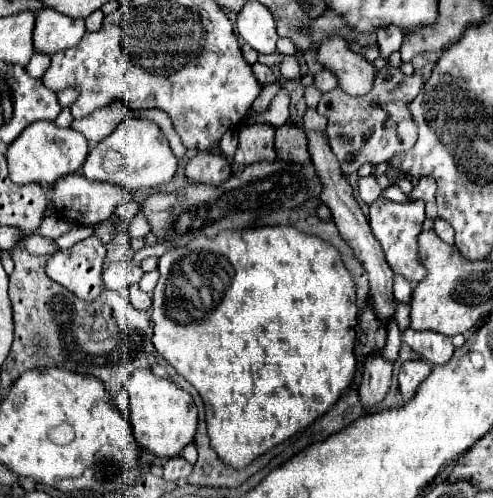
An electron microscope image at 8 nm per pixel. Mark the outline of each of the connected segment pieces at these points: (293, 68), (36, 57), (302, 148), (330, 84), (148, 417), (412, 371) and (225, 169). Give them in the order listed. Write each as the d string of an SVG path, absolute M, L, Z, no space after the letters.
M284 55L280 63L280 73L284 81L298 81L300 79L300 65L292 55Z
M34 53L34 55L32 55L32 61L30 61L28 67L26 67L26 71L28 71L32 77L42 79L48 67L50 67L50 57L44 55L44 53Z
M286 123L276 129L276 155L280 161L294 161L296 165L310 163L308 139L294 123Z
M320 71L320 73L316 73L316 77L314 77L314 87L316 87L318 91L326 93L328 89L334 89L334 87L336 87L336 79L334 79L332 73Z
M134 369L128 381L132 435L140 447L156 457L174 457L194 439L198 409L190 393L176 387L170 379L156 377L150 369Z
M416 359L416 361L406 361L402 363L400 367L400 373L398 373L398 383L400 383L400 393L404 399L410 399L410 395L414 395L414 391L418 389L418 385L432 373L432 367L422 361L422 359Z
M198 153L186 165L186 179L190 183L204 183L210 187L220 187L232 175L228 159L214 153Z

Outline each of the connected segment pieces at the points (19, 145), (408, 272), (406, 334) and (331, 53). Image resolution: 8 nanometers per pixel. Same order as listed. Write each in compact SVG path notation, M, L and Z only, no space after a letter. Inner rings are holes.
M36 121L28 129L24 129L18 139L14 139L8 145L6 159L8 159L10 179L18 185L54 183L60 177L76 173L86 159L86 151L88 151L86 137L82 133L74 131L72 127L62 129L62 127L54 125L52 121Z
M378 197L372 205L370 205L370 213L368 213L368 223L370 229L374 233L374 237L378 239L378 243L382 245L384 257L390 263L394 273L404 275L410 283L418 283L424 277L424 267L418 261L418 245L416 245L416 237L422 231L422 221L424 221L424 203L422 201L412 201L412 203L394 203L390 199Z
M404 329L402 341L432 365L446 365L454 353L454 345L450 339L446 339L444 335L434 335L430 331L420 333L420 331Z
M328 37L316 49L318 63L332 71L338 79L338 87L348 95L364 95L372 89L376 75L372 63L358 53L352 53L342 37Z

